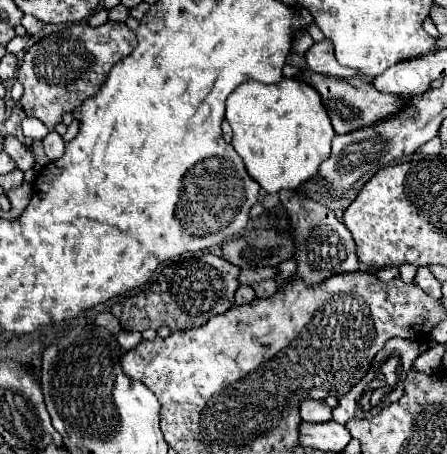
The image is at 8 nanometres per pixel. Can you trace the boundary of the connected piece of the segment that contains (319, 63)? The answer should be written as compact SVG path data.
M322 40L322 42L312 44L312 48L306 52L306 62L308 62L308 68L318 74L330 74L330 76L338 76L338 78L356 76L354 70L344 68L336 62L334 48L332 48L330 40Z

